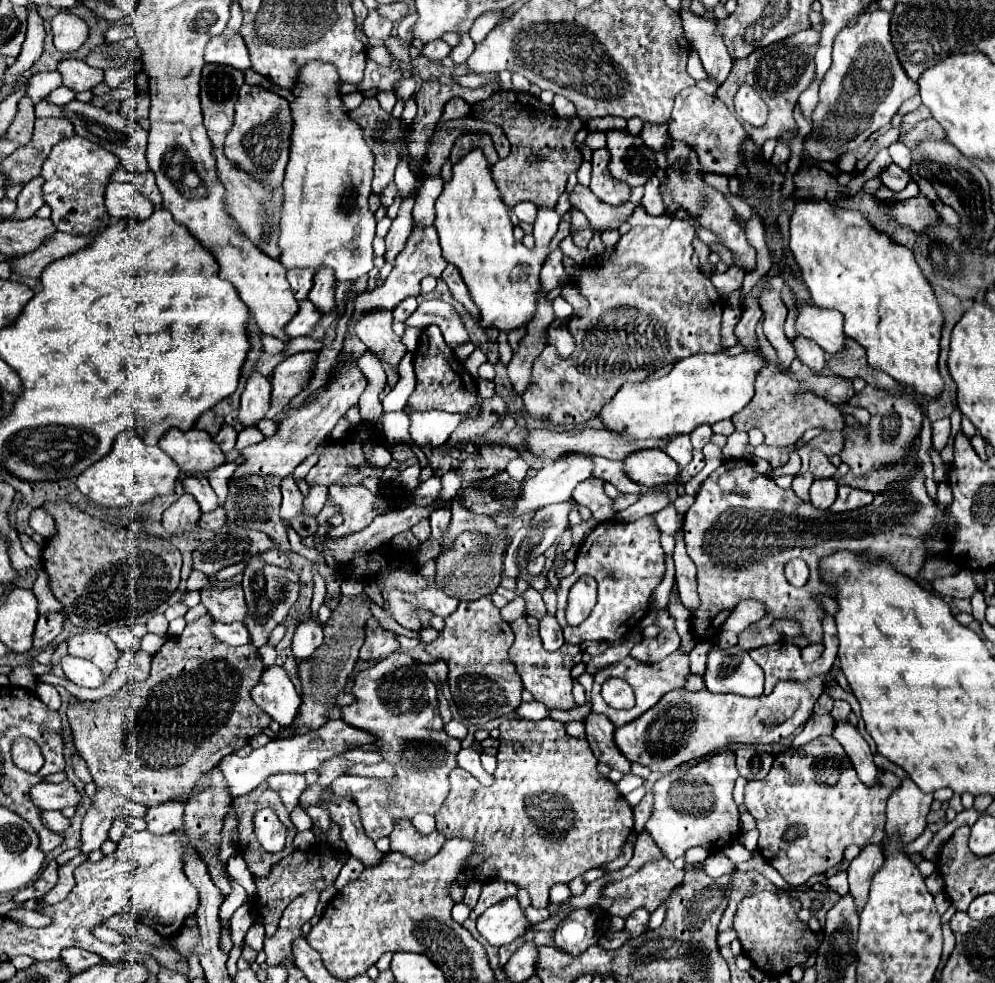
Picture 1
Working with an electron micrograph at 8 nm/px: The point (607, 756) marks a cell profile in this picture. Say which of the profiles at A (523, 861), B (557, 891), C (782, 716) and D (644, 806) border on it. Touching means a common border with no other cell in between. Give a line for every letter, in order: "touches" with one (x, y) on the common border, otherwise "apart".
A: touches (591, 749)
B: apart
C: touches (619, 749)
D: apart

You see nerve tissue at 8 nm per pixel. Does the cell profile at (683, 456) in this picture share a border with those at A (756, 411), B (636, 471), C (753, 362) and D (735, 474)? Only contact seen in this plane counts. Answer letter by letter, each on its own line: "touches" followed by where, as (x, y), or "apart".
A: apart
B: touches (670, 457)
C: touches (677, 435)
D: apart

